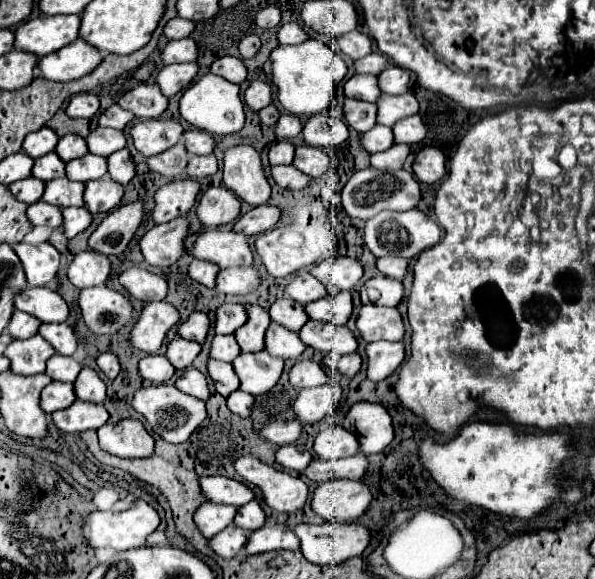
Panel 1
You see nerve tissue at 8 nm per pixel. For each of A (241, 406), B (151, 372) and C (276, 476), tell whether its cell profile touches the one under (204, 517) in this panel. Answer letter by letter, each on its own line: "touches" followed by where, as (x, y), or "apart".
A: apart
B: apart
C: apart

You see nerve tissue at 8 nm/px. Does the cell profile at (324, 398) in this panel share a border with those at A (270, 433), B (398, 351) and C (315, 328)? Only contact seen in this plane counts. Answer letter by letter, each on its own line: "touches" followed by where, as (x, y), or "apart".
A: touches (300, 420)
B: apart
C: apart

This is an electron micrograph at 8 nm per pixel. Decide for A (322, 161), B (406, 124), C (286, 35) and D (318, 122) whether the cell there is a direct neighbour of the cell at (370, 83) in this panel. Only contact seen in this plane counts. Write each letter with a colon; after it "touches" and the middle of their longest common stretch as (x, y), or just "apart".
A: apart
B: apart
C: apart
D: apart

